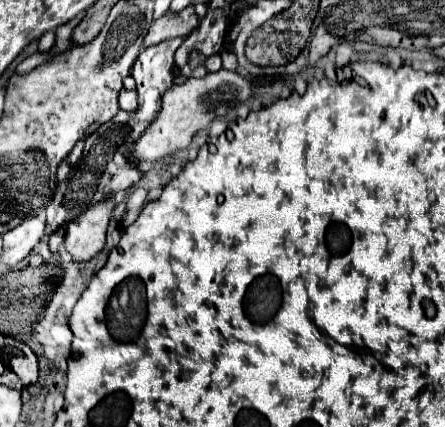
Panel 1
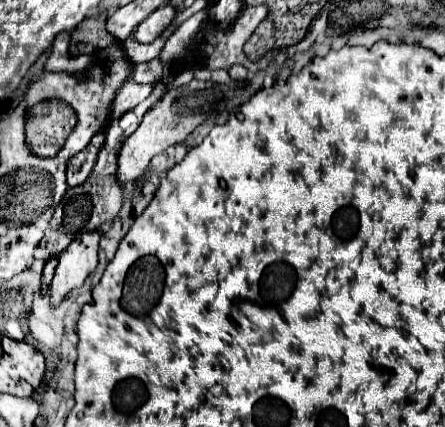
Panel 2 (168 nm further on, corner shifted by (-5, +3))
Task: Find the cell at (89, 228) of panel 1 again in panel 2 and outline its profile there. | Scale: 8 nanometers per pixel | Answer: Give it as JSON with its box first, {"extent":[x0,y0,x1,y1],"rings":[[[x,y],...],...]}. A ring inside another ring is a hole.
{"extent":[51,231,101,307],"rings":[[[97,231],[81,233],[67,247],[67,253],[59,257],[59,265],[51,283],[51,307],[57,307],[65,301],[65,297],[83,285],[87,275],[97,267],[97,251],[99,251],[101,235]]]}

